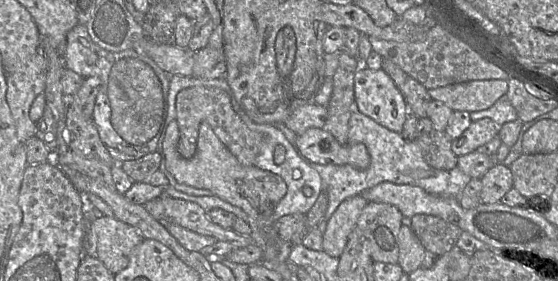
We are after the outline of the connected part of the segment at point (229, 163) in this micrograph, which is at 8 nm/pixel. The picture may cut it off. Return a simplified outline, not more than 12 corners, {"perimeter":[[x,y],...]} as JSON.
{"perimeter":[[172,120],[161,150],[179,183],[209,190],[263,231],[287,192],[280,176],[241,165],[206,122],[196,152],[178,152]]}

